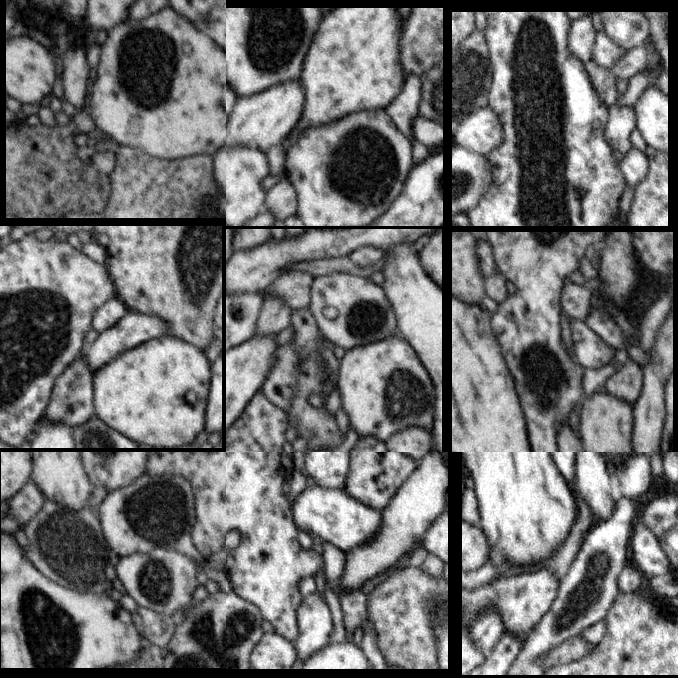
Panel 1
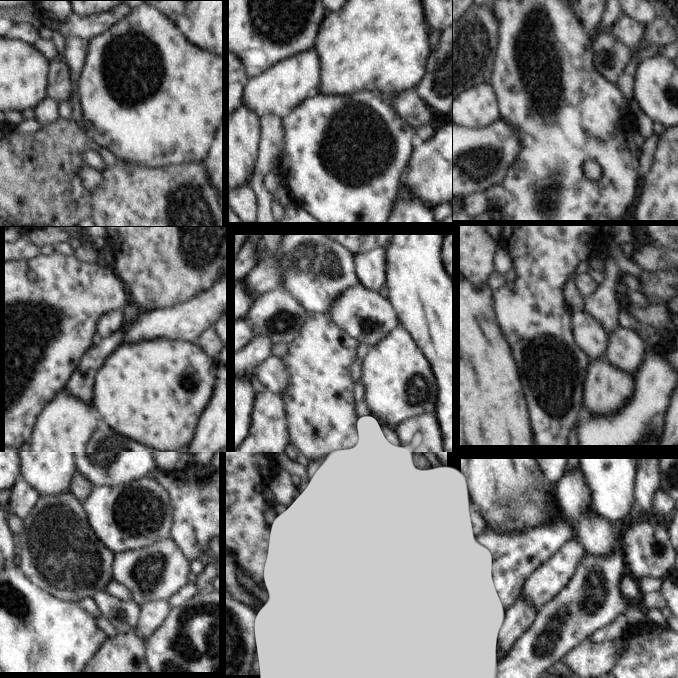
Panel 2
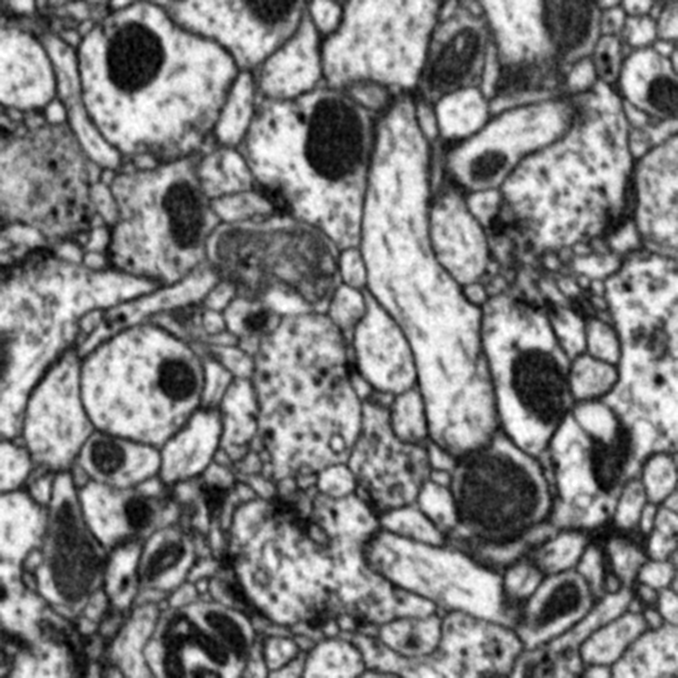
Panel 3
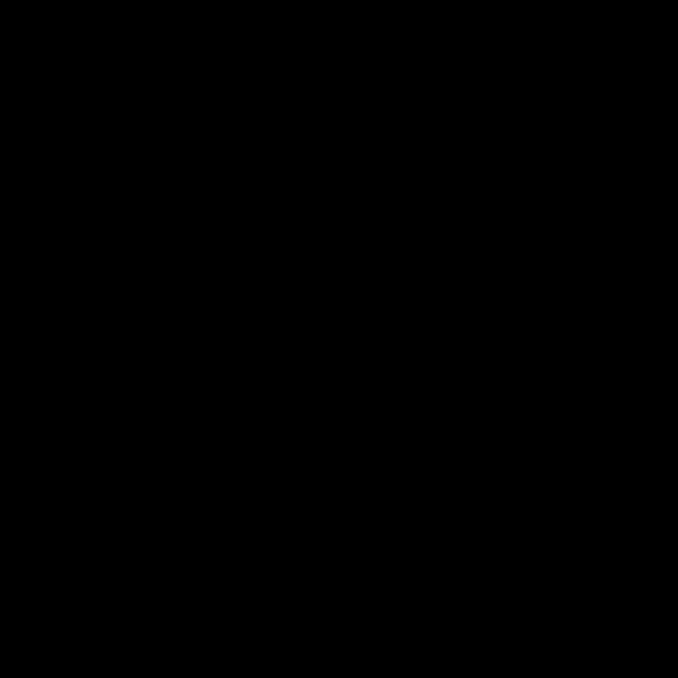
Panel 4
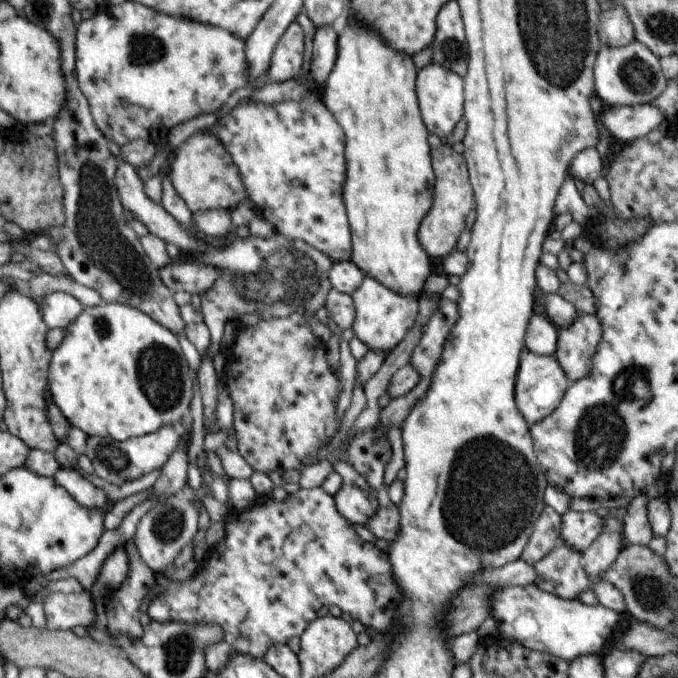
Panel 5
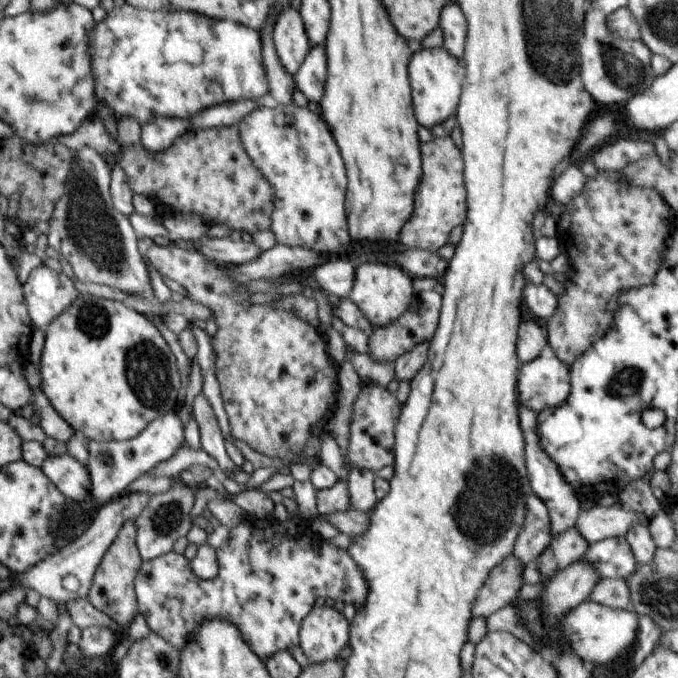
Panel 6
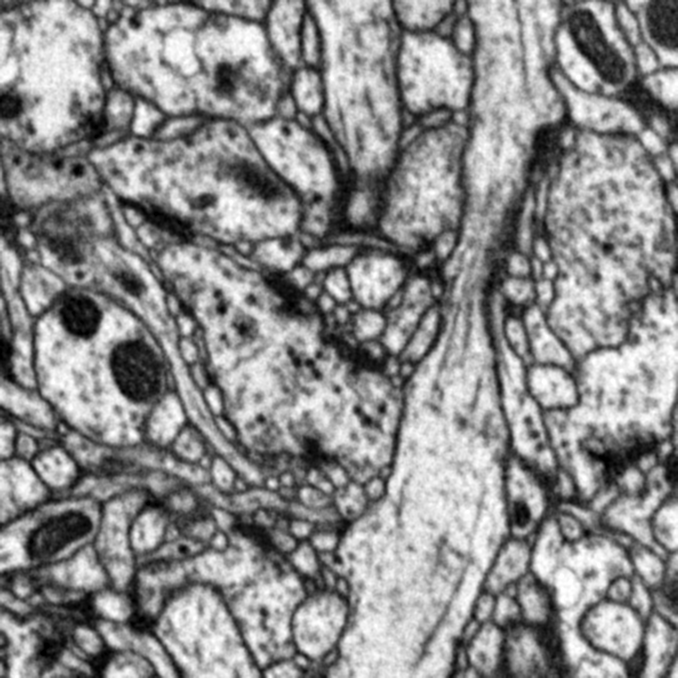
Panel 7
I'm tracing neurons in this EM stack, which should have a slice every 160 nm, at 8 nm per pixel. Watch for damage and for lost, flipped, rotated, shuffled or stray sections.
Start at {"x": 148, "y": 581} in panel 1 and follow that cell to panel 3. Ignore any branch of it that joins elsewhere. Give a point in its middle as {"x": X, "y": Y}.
{"x": 168, "y": 555}

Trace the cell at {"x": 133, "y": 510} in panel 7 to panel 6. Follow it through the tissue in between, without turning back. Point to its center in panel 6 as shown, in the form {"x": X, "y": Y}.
{"x": 113, "y": 592}

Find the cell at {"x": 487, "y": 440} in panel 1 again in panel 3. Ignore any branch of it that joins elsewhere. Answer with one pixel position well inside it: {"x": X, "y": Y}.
{"x": 444, "y": 331}

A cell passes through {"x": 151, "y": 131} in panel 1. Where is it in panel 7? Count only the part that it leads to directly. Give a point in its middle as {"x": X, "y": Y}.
{"x": 150, "y": 52}

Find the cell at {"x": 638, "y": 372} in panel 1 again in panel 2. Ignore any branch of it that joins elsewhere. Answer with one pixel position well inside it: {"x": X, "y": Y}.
{"x": 626, "y": 351}

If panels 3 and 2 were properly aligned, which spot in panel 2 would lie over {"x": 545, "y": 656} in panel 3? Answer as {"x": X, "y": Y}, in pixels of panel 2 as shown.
{"x": 553, "y": 662}

